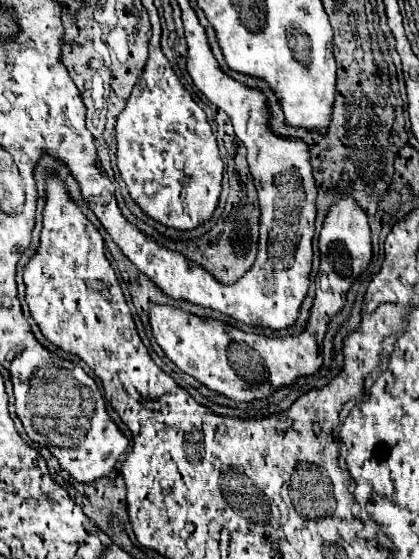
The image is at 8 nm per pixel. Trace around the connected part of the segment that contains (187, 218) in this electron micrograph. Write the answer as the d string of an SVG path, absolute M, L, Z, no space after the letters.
M161 36L149 38L147 64L139 76L139 82L131 90L123 112L117 116L117 166L123 182L129 188L131 198L143 208L143 212L147 212L151 218L165 226L173 226L177 230L191 230L201 222L209 220L217 206L221 194L223 162L219 158L217 140L211 132L205 112L179 82L169 60L161 52L159 40Z

